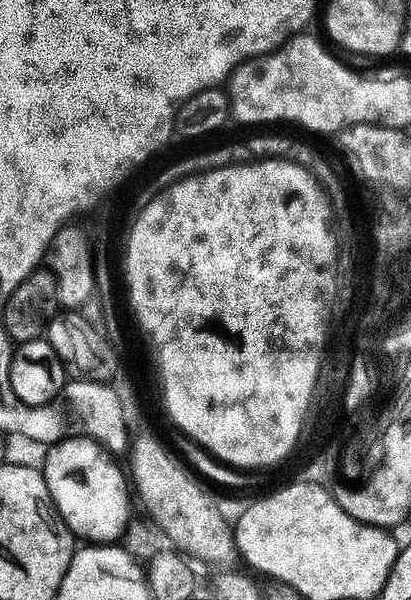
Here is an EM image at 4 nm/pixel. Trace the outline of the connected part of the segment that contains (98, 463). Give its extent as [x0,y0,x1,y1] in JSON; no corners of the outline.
[43,436,131,545]

